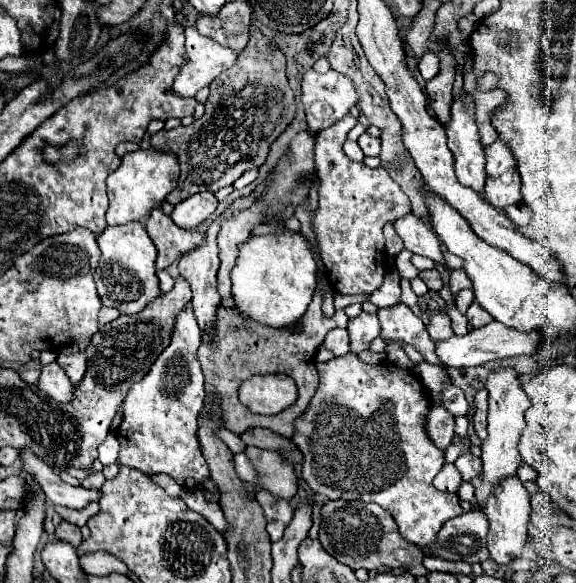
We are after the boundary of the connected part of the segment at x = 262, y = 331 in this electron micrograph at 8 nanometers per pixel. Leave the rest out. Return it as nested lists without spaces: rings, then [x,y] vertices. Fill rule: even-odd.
[[[317,287],[313,295],[313,303],[307,307],[305,315],[297,323],[291,323],[285,327],[269,327],[269,325],[257,323],[245,317],[235,307],[223,307],[223,305],[217,307],[217,321],[211,333],[203,333],[197,357],[205,375],[205,393],[207,393],[205,401],[211,401],[213,397],[219,399],[221,423],[225,429],[233,431],[235,435],[243,435],[253,427],[267,427],[283,437],[293,437],[295,433],[293,423],[307,409],[319,383],[319,375],[315,369],[315,353],[329,329],[347,327],[347,321],[349,321],[345,311],[337,311],[331,319],[323,319],[321,305],[323,305],[323,289]],[[255,373],[257,375],[267,375],[267,373],[289,375],[295,381],[299,391],[297,401],[277,415],[253,415],[245,405],[241,405],[237,397],[237,389],[243,381],[247,381],[247,377],[253,377]]]

